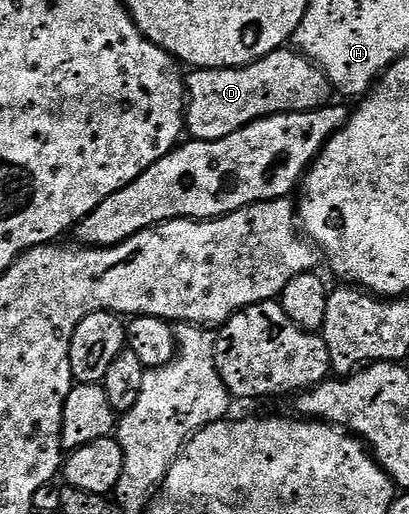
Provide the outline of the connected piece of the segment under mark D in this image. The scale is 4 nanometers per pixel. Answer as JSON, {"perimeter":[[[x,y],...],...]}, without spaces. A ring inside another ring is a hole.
{"perimeter":[[[286,46],[242,68],[190,71],[185,126],[192,139],[218,140],[227,134],[235,134],[235,130],[251,122],[262,120],[264,116],[280,112],[312,112],[330,99],[329,92],[329,79],[320,67],[309,56]]]}

